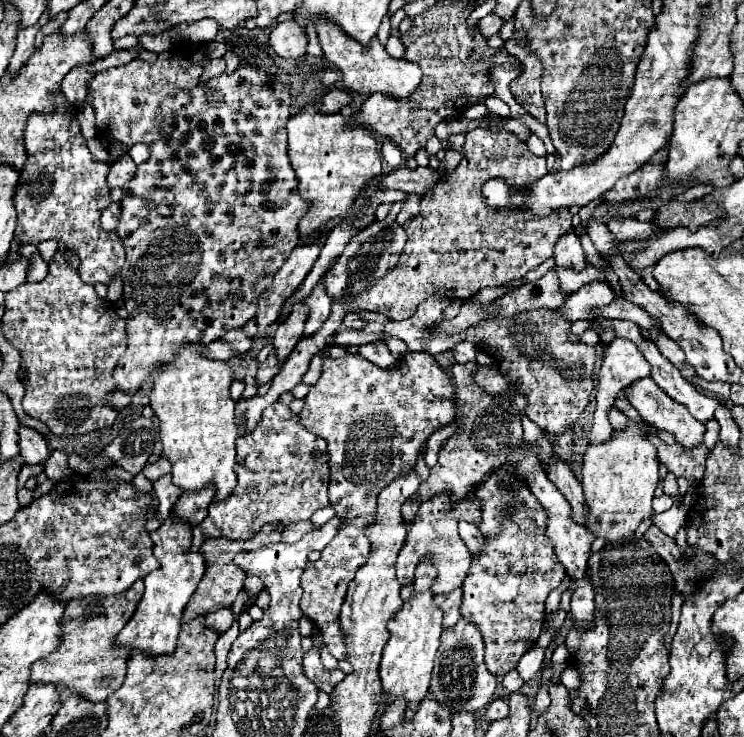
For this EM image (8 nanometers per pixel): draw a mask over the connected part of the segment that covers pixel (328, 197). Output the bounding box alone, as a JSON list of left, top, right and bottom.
[287,102,383,238]

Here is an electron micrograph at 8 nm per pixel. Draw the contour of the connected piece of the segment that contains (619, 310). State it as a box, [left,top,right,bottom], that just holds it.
[597,298,661,332]

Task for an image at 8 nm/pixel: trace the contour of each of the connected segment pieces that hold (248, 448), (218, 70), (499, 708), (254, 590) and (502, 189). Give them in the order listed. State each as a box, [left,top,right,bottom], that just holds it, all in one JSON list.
[[189,402,329,552],[199,58,225,82],[485,698,509,720],[243,576,263,612],[481,178,513,212]]

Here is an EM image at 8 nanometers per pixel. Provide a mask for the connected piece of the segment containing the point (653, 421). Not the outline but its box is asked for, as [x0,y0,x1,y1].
[631,378,705,448]

